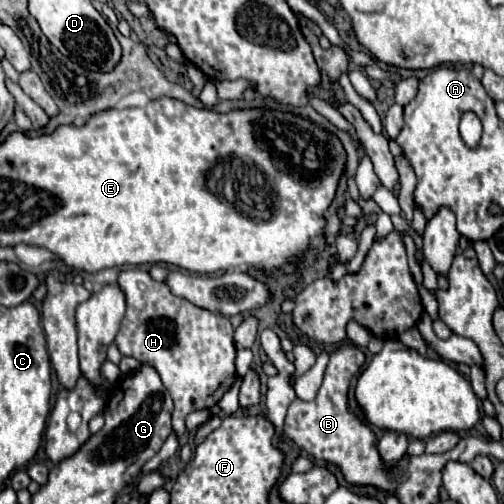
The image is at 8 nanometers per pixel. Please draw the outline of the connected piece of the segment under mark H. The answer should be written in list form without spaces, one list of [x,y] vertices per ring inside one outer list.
[[[124,270],[116,284],[126,296],[126,314],[116,336],[116,346],[122,356],[132,356],[160,374],[174,400],[172,426],[182,434],[184,418],[194,410],[218,404],[236,380],[236,346],[230,318],[200,310],[188,300],[174,296],[164,282],[152,280],[146,270]]]

